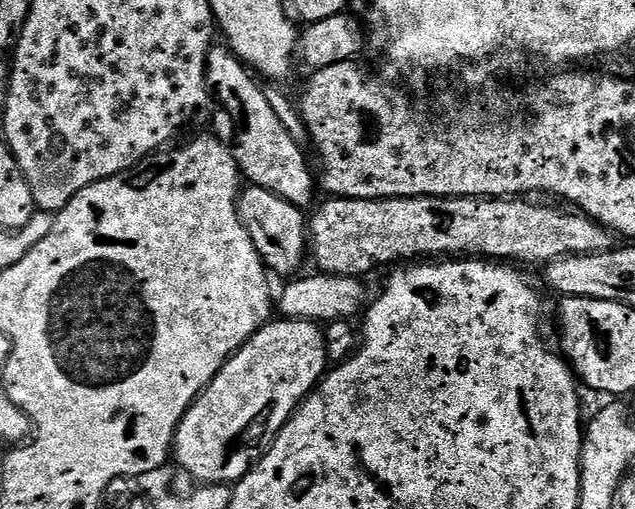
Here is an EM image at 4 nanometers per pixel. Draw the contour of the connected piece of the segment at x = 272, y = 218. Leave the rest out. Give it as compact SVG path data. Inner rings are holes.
M253 184L241 192L238 204L242 223L250 239L254 239L254 247L265 266L283 279L295 278L303 270L300 268L304 265L304 257L306 261L310 253L310 225L305 210Z

